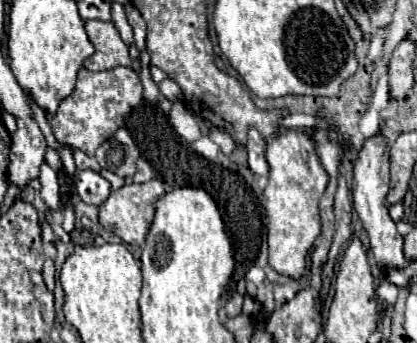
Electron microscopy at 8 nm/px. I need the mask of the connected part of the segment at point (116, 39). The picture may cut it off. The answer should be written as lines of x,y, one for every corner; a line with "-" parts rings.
87,20
85,32
95,46
95,54
89,58
93,64
85,64
89,70
111,70
117,66
129,66
129,48
121,40
113,22

